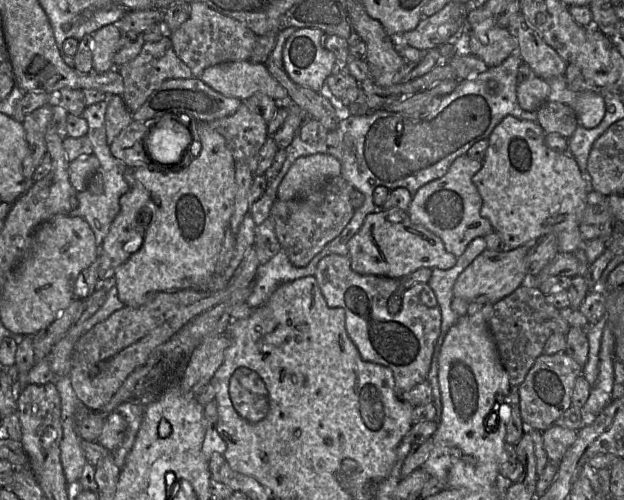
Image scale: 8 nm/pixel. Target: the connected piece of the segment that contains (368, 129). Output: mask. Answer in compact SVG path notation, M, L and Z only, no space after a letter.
M513 52L503 63L497 67L490 67L486 71L471 76L465 80L459 80L456 89L444 96L435 96L425 107L413 112L387 112L384 110L372 111L367 115L350 116L346 119L345 112L335 108L336 114L340 120L338 127L334 131L328 131L324 142L307 143L301 140L296 134L291 143L285 148L286 158L278 174L267 181L267 187L263 195L250 205L249 213L256 225L260 225L269 215L270 210L277 200L277 190L280 182L288 172L291 164L299 157L313 154L328 154L335 157L341 165L341 176L354 189L359 190L364 195L362 206L354 211L354 215L342 230L342 232L329 242L306 266L295 267L290 261L284 250L280 250L268 262L259 264L253 289L246 300L246 303L252 308L263 305L276 288L286 282L290 282L302 277L314 276L317 264L321 259L330 254L339 254L348 256L348 242L359 231L365 217L376 211L376 205L373 201L374 189L378 186L384 186L389 190L396 188L406 188L413 196L419 188L425 184L443 177L453 161L460 156L466 155L467 151L478 141L488 139L493 129L506 116L513 116L519 120L537 122L537 112L524 111L517 101L517 74L522 59L518 52Z

